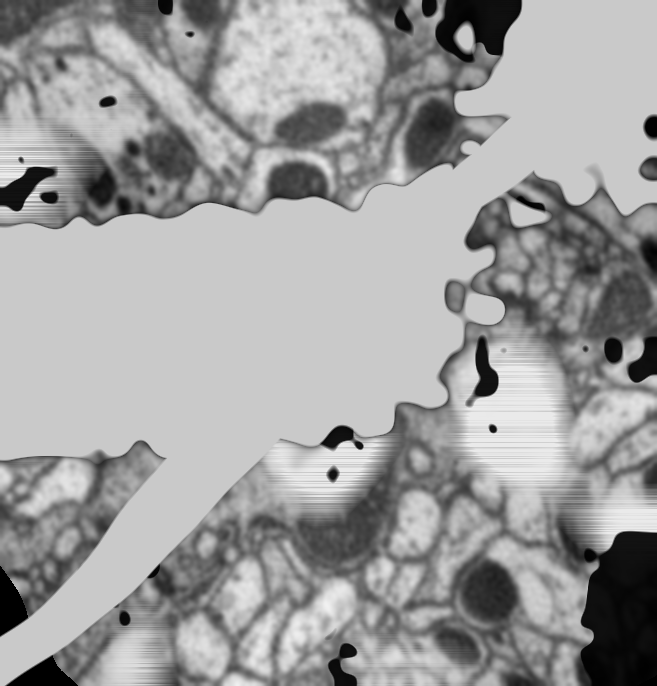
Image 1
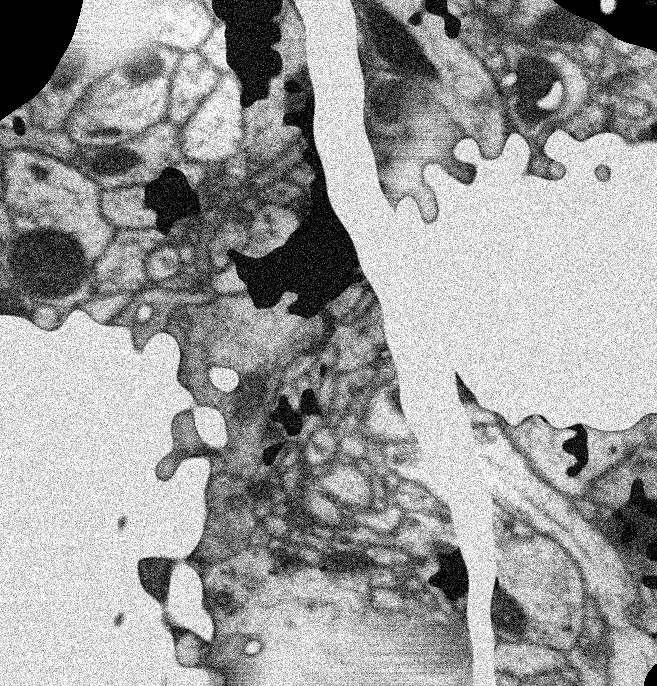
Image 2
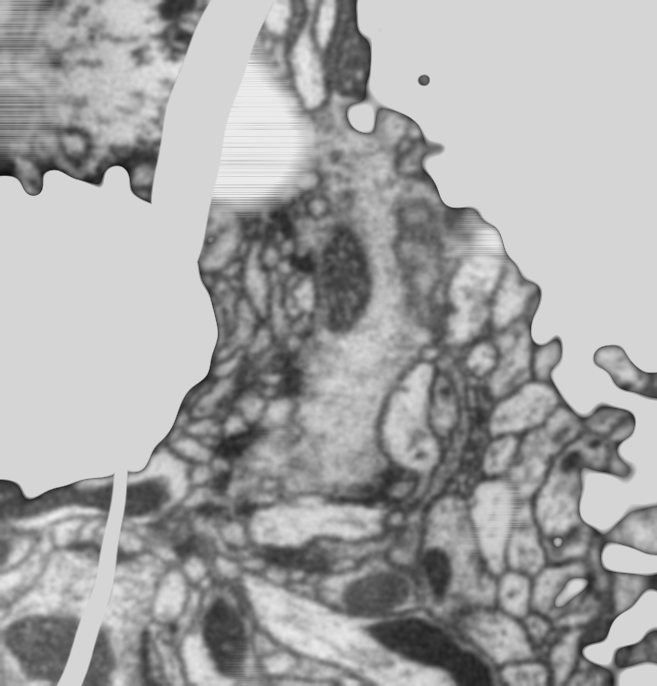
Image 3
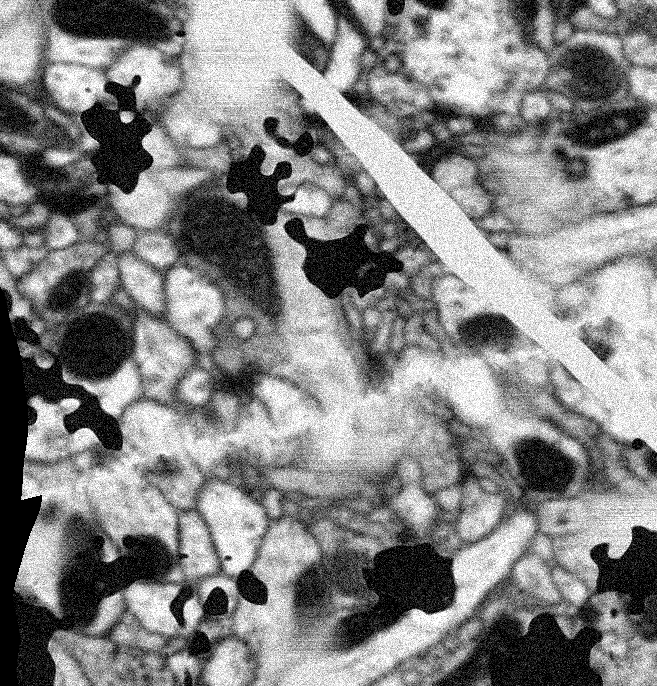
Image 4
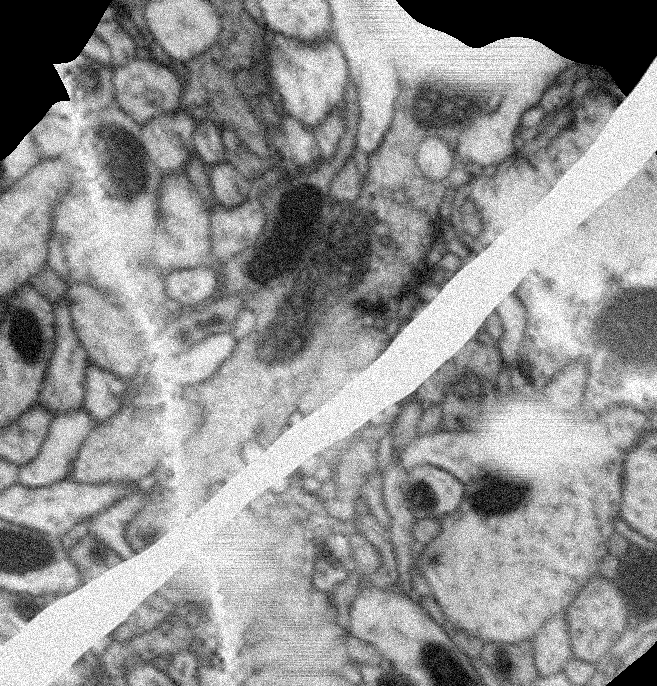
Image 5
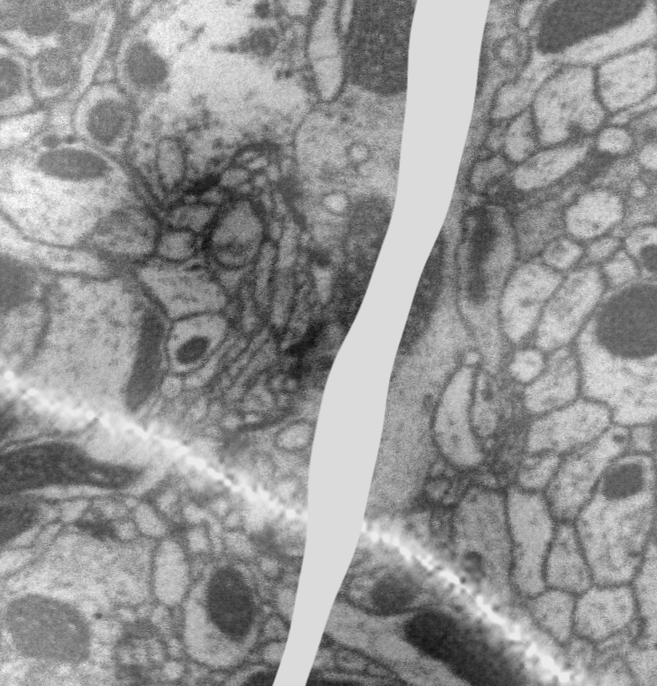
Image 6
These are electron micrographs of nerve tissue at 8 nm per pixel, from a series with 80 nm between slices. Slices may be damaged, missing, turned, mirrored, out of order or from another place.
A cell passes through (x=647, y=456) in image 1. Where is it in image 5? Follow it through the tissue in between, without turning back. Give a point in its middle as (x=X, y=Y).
(x=19, y=442)

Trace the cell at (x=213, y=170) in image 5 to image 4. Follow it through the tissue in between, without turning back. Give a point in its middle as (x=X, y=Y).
(x=159, y=251)

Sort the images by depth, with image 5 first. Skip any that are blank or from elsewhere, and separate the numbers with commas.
5, 6, 3, 2, 4, 1

